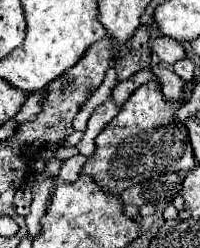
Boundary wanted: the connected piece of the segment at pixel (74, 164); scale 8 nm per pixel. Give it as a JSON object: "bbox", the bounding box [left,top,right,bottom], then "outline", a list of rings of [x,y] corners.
{"bbox":[59,154,87,182],"outline":[[[77,154],[77,156],[69,158],[67,162],[63,162],[61,172],[59,172],[59,180],[73,182],[81,174],[81,168],[83,168],[85,162],[87,162],[87,156],[83,156],[83,154]]]}

